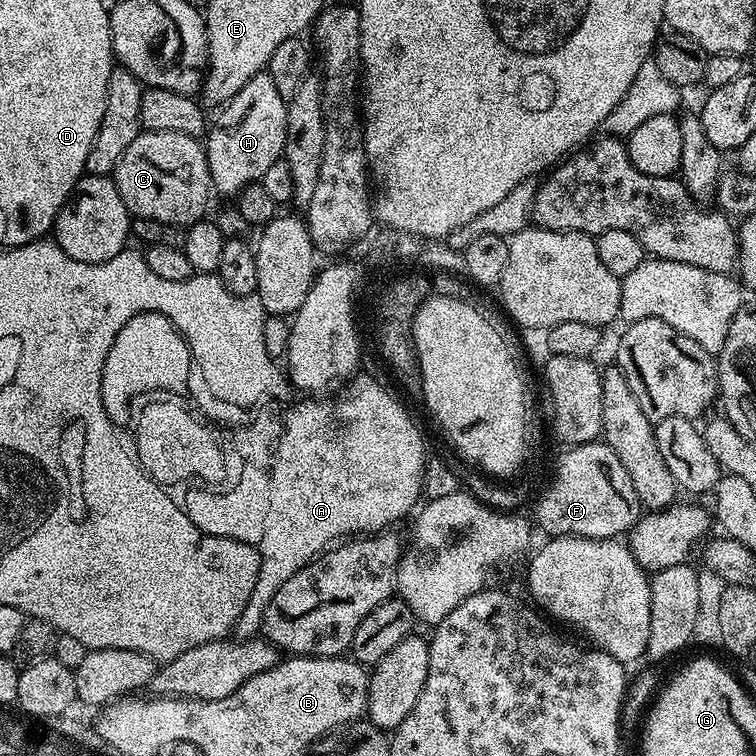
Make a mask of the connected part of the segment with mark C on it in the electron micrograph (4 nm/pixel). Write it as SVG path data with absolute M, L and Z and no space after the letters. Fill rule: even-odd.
M141 131L139 136L126 146L126 154L116 163L114 179L122 202L133 217L141 220L153 220L163 224L187 226L205 219L208 208L208 192L212 188L212 179L208 173L208 154L205 145L187 132L150 132Z

